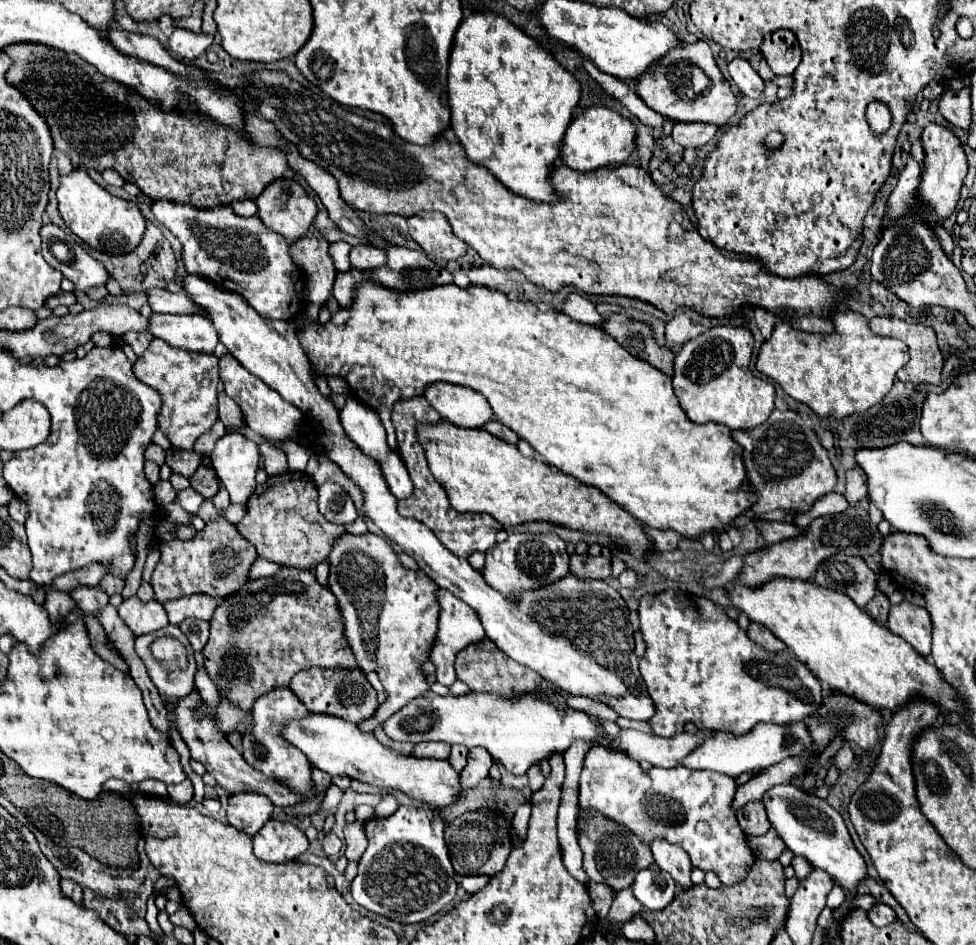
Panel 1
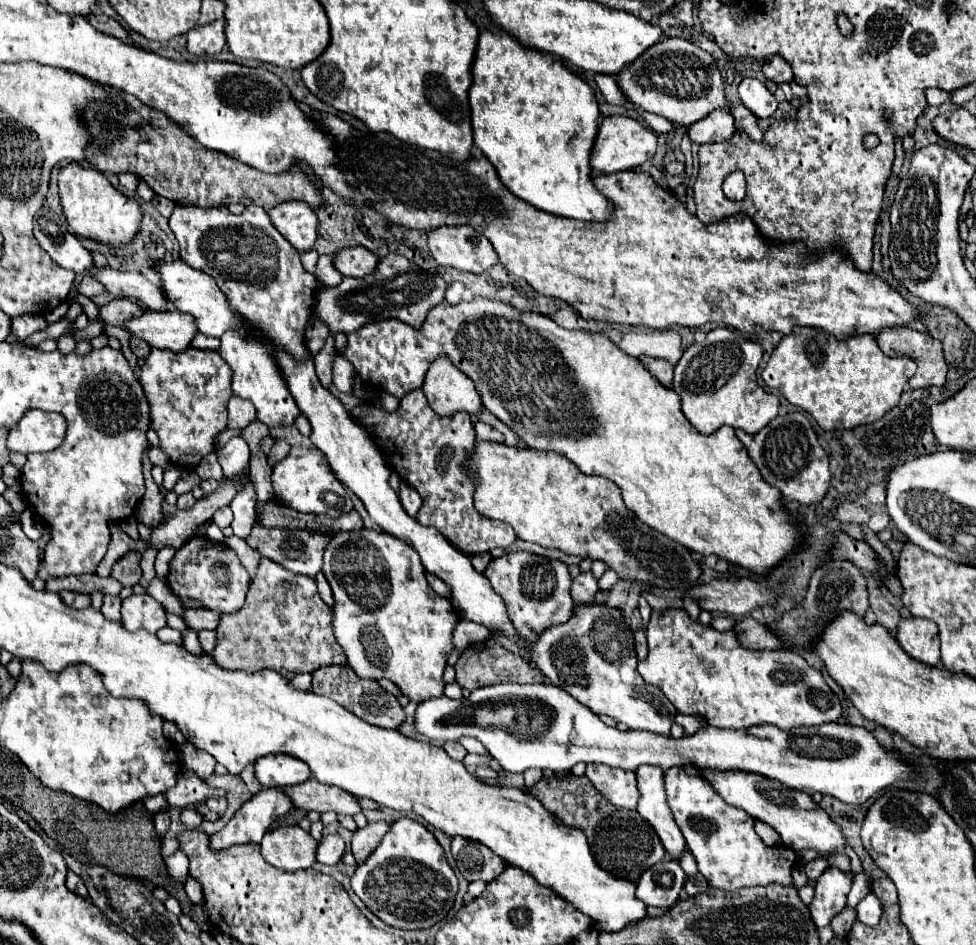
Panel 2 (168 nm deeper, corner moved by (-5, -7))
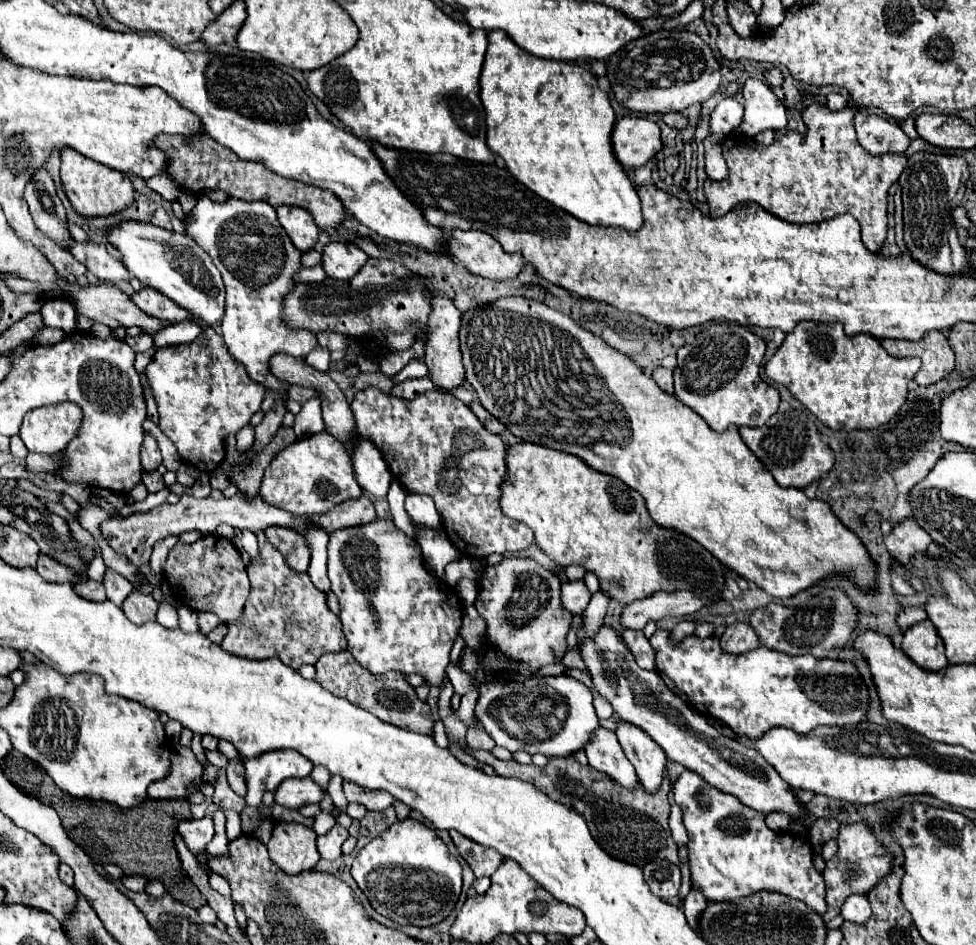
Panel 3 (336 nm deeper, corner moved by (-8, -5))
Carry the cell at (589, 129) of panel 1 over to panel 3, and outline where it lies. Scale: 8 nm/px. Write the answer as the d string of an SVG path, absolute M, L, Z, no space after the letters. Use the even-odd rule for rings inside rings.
M623 117L615 123L613 145L621 165L629 169L641 167L663 149L661 129L651 119Z

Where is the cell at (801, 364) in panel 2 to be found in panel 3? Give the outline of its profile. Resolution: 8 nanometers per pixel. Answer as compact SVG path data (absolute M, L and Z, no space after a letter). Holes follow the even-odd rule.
M801 321L767 361L765 373L775 383L785 385L825 427L855 431L885 425L905 403L907 383L919 367L919 357L903 361L891 357L871 335L845 335L841 323Z

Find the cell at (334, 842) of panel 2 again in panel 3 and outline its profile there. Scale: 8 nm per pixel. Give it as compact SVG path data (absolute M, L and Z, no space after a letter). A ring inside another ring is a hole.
M335 825L329 833L319 835L317 837L317 849L321 853L321 859L327 859L327 861L339 859L341 857L341 845L347 837L349 837L349 833L341 825Z

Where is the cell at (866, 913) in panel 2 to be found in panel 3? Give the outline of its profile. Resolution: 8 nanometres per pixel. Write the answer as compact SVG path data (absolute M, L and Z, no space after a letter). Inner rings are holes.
M851 895L841 905L841 917L851 923L863 923L871 917L871 907L867 903L867 897L863 895Z

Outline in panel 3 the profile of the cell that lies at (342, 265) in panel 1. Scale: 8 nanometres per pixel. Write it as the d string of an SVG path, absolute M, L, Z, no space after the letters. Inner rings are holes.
M315 265L315 267L301 267L301 271L295 273L295 281L309 283L309 281L319 281L319 279L325 279L321 265Z

